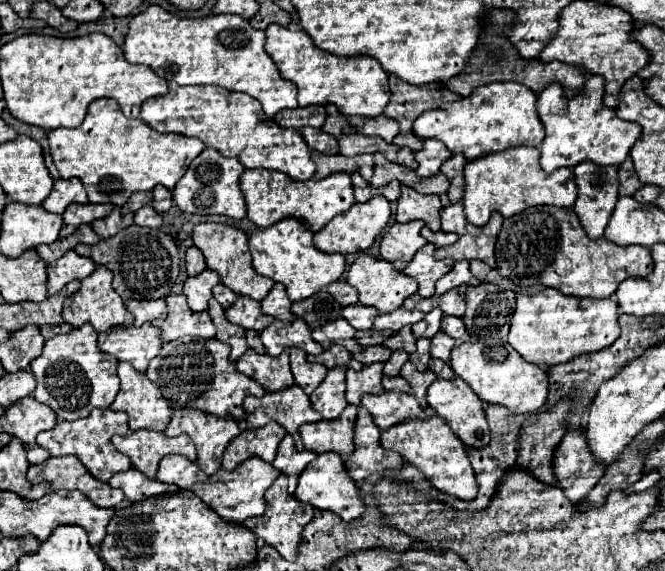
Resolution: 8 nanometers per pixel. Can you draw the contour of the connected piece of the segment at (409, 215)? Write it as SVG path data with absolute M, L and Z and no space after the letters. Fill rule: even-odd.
M402 185L402 195L398 199L396 219L400 223L422 219L432 231L438 231L440 229L440 209L442 209L440 197L422 195L422 193Z

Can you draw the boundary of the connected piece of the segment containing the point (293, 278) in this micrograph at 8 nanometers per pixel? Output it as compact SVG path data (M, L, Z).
M282 219L268 229L256 229L250 235L248 245L256 273L282 283L292 301L302 301L318 293L332 281L338 281L346 267L342 255L328 255L318 251L312 243L312 231L298 219Z

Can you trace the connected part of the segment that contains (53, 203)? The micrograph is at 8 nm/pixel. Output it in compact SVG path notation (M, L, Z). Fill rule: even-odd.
M78 177L74 179L58 179L54 181L50 197L42 203L42 207L50 213L64 213L70 203L88 203L84 185Z

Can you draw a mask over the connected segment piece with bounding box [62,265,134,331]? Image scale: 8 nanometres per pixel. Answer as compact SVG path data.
M98 265L96 271L82 281L82 287L64 301L62 317L72 327L82 327L84 323L90 323L96 331L108 331L112 327L126 327L126 325L132 325L132 319L134 319L130 311L126 311L122 297L112 289L110 269L102 265Z

